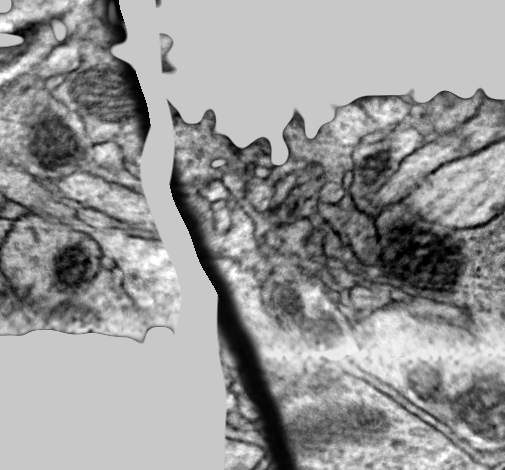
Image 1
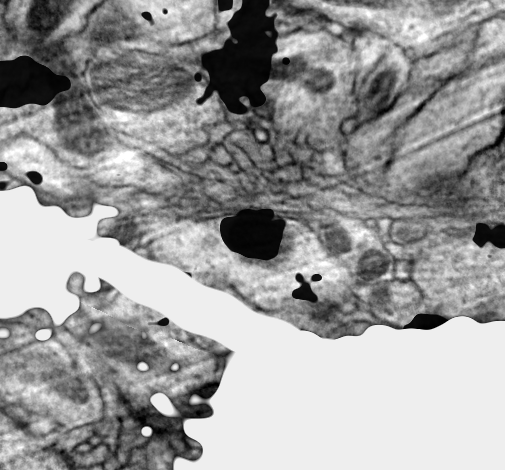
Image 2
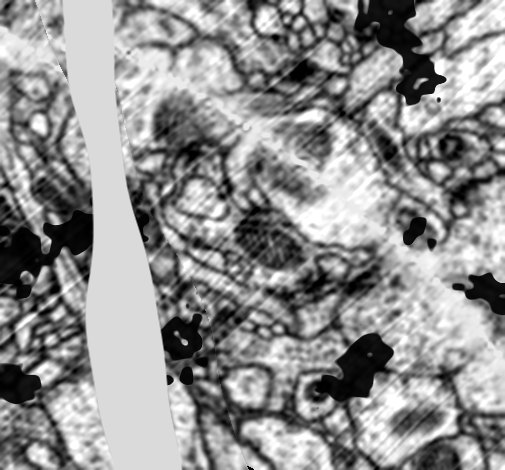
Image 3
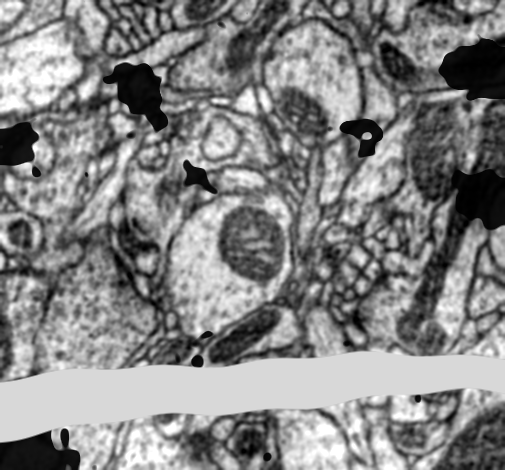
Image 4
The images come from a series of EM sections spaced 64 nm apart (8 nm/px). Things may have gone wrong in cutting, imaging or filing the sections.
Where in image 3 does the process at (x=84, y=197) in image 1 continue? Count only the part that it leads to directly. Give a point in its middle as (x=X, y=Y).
(x=142, y=25)

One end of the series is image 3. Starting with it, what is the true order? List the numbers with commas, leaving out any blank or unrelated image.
3, 4, 2, 1

